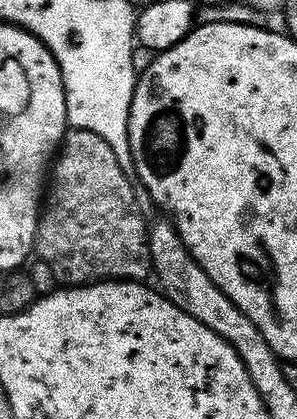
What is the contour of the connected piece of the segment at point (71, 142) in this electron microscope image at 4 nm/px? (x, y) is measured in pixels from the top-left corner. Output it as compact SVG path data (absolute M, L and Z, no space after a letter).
M77 127L65 130L58 154L50 167L50 182L46 187L46 198L36 225L34 244L39 262L50 265L57 284L82 287L86 283L98 283L105 279L144 281L152 275L149 224L144 223L140 203L136 200L137 188L134 183L132 188L131 182L133 180L129 172L118 165L114 149L110 149L110 145L106 145L106 141L98 137L98 133L90 133L90 129Z

